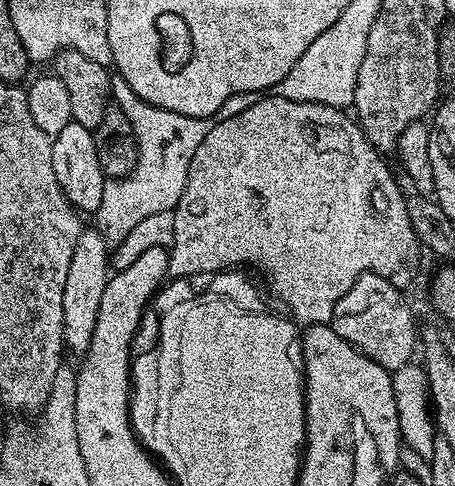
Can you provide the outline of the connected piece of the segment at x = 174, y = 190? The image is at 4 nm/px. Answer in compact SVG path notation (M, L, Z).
M117 73L110 76L110 93L116 105L128 117L132 125L132 133L138 142L138 164L131 175L123 179L107 179L104 189L104 201L96 212L96 230L103 235L107 244L117 245L128 237L128 233L144 221L144 217L152 217L152 213L173 211L184 193L184 185L188 181L188 169L192 165L192 153L200 146L200 141L208 137L214 128L213 118L184 117L184 113L172 113L168 109L160 109L156 105L148 105Z

